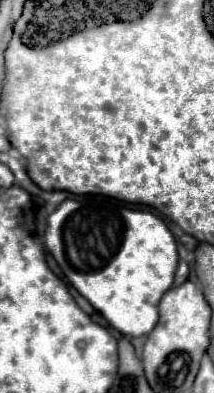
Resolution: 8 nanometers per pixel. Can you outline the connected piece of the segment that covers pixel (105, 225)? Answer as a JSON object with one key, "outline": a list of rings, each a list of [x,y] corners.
{"outline":[[[66,199],[50,217],[48,217],[48,227],[46,227],[46,233],[44,233],[44,245],[46,249],[54,255],[56,263],[60,265],[60,269],[64,271],[64,275],[68,277],[68,281],[72,283],[72,287],[90,301],[90,305],[100,311],[108,323],[118,329],[122,335],[126,337],[140,337],[140,335],[148,335],[156,323],[158,323],[158,309],[156,305],[160,303],[162,295],[172,287],[174,283],[174,273],[176,273],[176,267],[178,267],[178,250],[177,243],[174,241],[174,236],[170,232],[169,228],[164,225],[164,221],[160,217],[156,217],[154,213],[150,211],[140,211],[140,209],[128,209],[128,207],[122,207],[120,203],[114,203],[114,199],[88,199],[88,201],[76,201],[76,199]]]}

